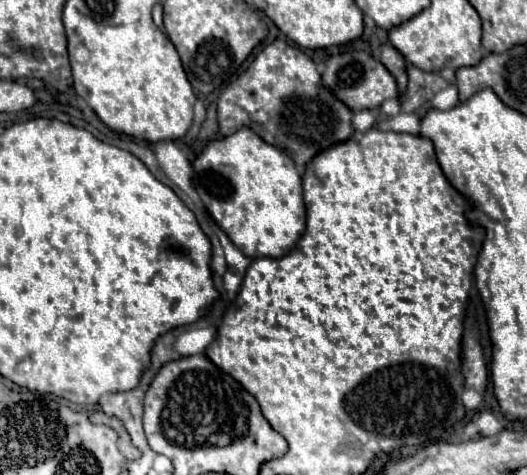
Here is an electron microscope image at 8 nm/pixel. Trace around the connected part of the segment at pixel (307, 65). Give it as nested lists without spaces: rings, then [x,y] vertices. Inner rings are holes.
[[[280,39],[265,45],[245,73],[221,91],[217,101],[217,121],[223,137],[247,125],[263,127],[265,135],[259,137],[287,153],[301,167],[321,151],[347,141],[353,135],[351,117],[353,111],[323,85],[315,63],[299,47]]]

